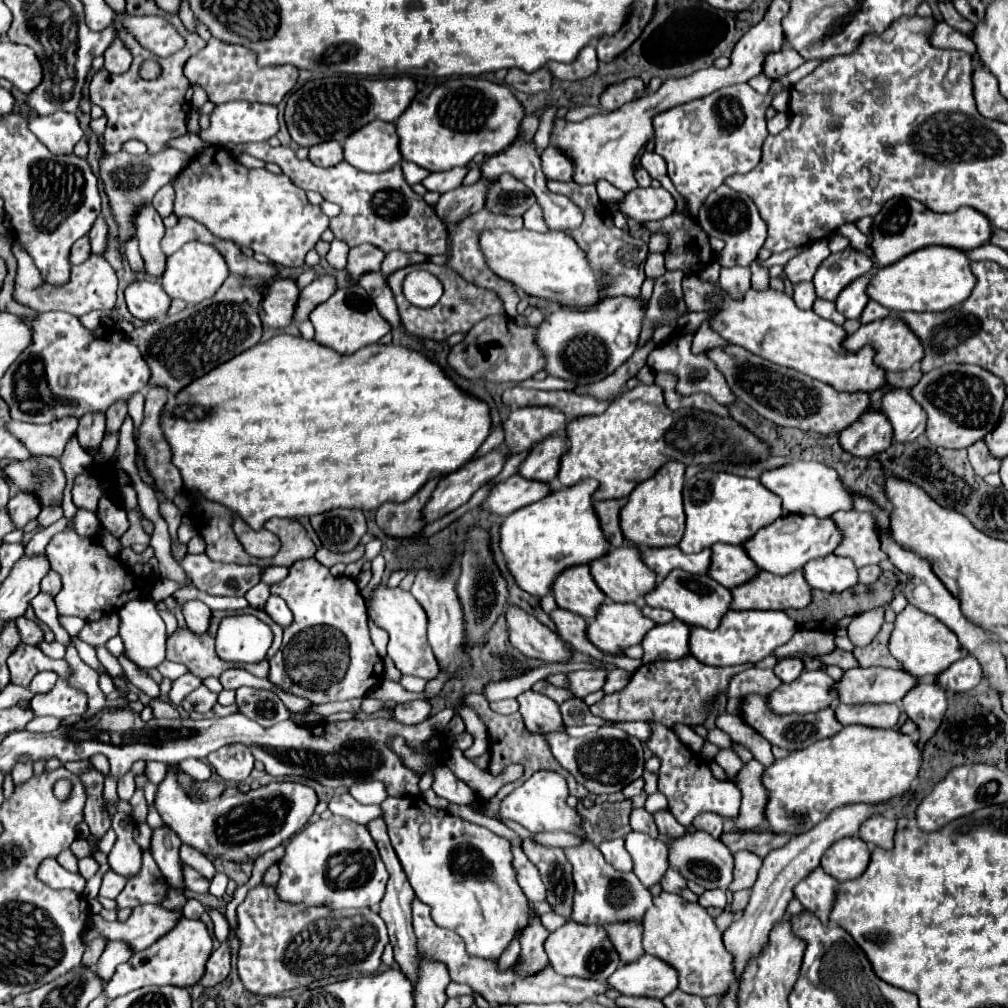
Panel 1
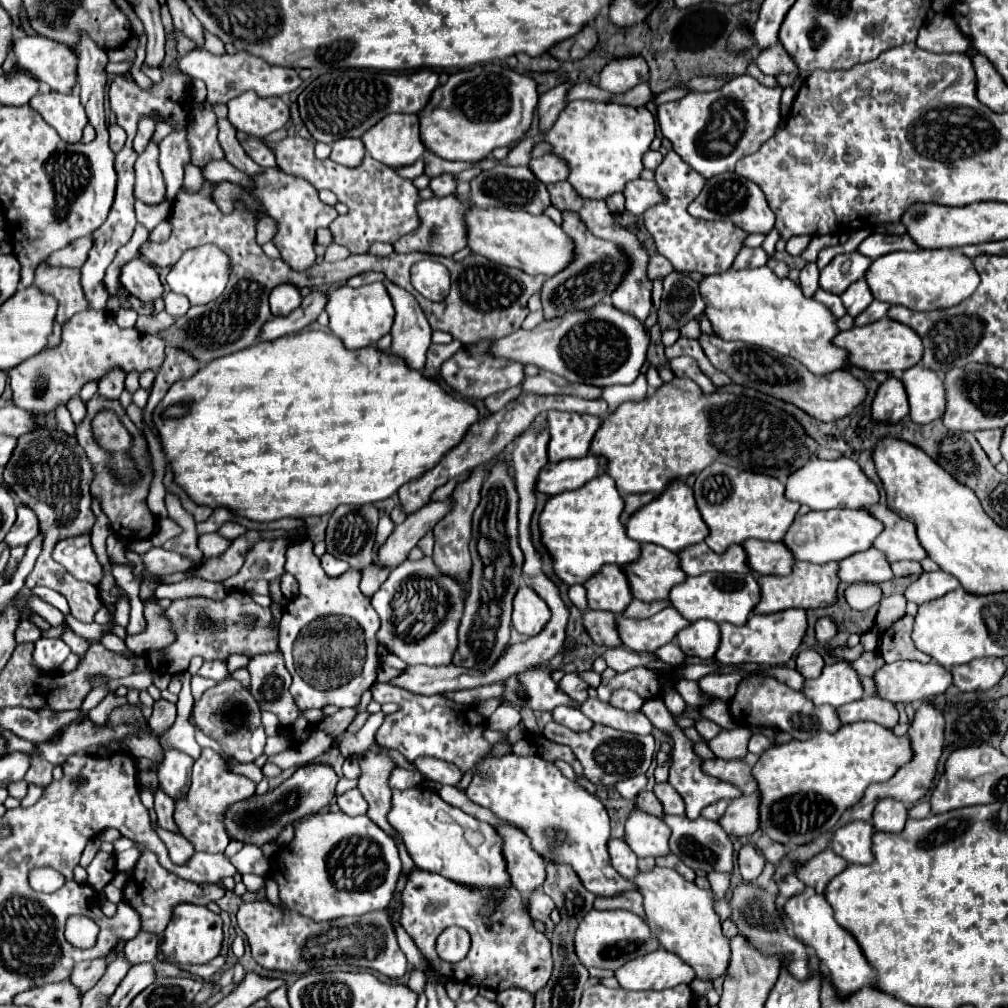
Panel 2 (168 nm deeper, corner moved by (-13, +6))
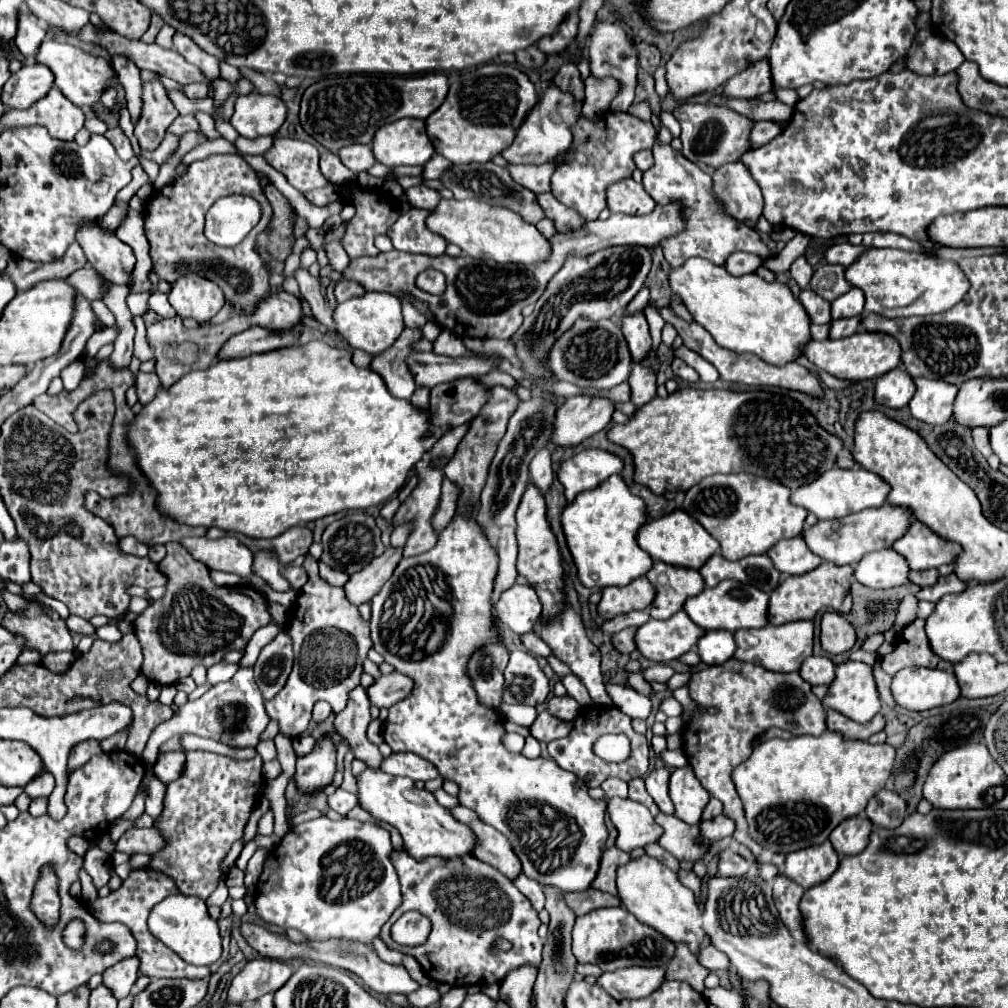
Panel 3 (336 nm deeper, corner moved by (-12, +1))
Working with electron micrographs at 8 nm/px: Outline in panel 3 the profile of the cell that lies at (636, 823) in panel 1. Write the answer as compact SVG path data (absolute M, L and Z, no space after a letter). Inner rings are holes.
M632 779L628 785L630 785L630 799L634 799L634 801L646 805L646 807L650 809L650 813L656 817L656 815L660 813L660 809L658 809L658 805L654 803L654 799L648 795L648 791L646 791L646 787L644 787L644 779Z

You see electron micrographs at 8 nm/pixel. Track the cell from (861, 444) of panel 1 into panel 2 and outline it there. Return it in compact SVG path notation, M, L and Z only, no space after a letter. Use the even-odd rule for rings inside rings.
M889 376L879 386L873 398L873 414L875 420L883 420L883 422L899 422L909 414L907 392L899 376Z

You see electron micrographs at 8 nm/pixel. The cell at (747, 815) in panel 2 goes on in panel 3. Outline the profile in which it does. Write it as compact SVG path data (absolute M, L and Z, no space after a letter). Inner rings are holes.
M720 815L720 817L714 817L710 821L702 821L700 829L702 829L702 837L706 837L710 841L720 841L724 837L734 835L736 823L732 819L726 819L724 815Z

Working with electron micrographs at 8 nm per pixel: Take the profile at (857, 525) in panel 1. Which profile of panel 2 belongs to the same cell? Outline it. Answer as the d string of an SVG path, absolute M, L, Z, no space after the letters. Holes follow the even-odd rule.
M875 504L873 508L869 508L869 512L885 524L883 534L879 534L873 546L879 548L889 562L899 562L899 560L921 562L923 558L927 558L927 552L917 538L915 524L907 522L905 518L899 518L893 510L889 510L883 504Z

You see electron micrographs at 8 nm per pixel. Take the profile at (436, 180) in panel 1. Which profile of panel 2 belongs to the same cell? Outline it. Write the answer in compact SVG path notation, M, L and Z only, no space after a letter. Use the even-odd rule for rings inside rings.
M441 174L441 176L437 176L437 178L431 178L431 182L429 182L429 188L431 188L433 194L439 196L439 198L453 194L453 192L455 192L455 186L457 186L457 184L455 184L455 180L453 180L451 174Z

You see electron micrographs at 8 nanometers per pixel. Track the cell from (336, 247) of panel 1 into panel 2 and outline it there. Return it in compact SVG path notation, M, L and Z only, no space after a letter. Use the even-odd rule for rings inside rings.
M331 244L331 246L327 246L327 250L325 250L324 261L334 262L345 259L347 256L349 256L349 250L347 250L345 246L339 246L339 244Z

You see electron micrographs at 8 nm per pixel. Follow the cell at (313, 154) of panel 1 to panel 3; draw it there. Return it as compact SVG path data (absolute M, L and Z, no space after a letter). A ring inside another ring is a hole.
M362 145L342 147L342 151L338 151L338 157L340 157L340 161L342 161L352 173L364 173L364 171L368 171L368 169L376 163L370 145L366 145L366 147L362 147Z

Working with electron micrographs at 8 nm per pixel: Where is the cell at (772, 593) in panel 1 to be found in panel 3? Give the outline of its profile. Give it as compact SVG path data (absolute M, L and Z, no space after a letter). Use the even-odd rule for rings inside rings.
M824 561L816 569L812 569L810 573L782 579L780 587L776 587L770 595L770 623L772 625L784 625L788 621L814 619L816 611L826 609L826 607L832 607L834 611L838 611L842 607L846 593L850 591L852 573L854 573L854 569L850 565L838 567L834 563Z

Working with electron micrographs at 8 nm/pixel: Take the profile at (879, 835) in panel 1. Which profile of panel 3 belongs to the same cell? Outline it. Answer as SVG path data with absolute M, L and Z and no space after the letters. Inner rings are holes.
M882 789L876 793L866 807L868 819L882 829L894 829L902 825L902 819L906 819L906 803L900 795L896 795L890 789Z

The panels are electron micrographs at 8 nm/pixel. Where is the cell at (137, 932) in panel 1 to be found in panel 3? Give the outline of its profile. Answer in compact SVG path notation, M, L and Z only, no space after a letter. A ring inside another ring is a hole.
M134 955L134 957L130 957L130 959L122 959L122 961L118 961L116 965L108 967L108 969L104 971L102 983L104 983L106 987L110 987L118 999L122 999L122 997L126 997L126 995L130 993L132 985L134 985L136 979L138 979L138 973L140 973L140 971L138 971L138 957Z

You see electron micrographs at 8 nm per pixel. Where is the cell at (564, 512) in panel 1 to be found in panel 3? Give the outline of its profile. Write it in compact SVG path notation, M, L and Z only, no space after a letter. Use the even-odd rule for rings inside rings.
M612 475L598 487L582 491L574 497L574 501L566 503L560 523L578 571L578 579L584 587L602 589L610 585L626 585L632 579L642 577L652 567L652 559L648 559L648 553L642 551L634 539L644 521L644 501L630 493L620 475Z

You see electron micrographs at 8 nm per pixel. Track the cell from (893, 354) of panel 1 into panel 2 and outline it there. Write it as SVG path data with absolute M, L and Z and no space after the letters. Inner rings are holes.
M887 316L873 322L873 324L859 326L859 328L853 326L851 330L839 332L833 338L833 342L835 342L835 346L847 350L851 366L861 368L861 370L869 370L869 372L877 370L877 372L899 374L899 372L919 364L919 358L923 354L923 344L919 342L919 336L909 326L903 326L901 322L895 322Z

